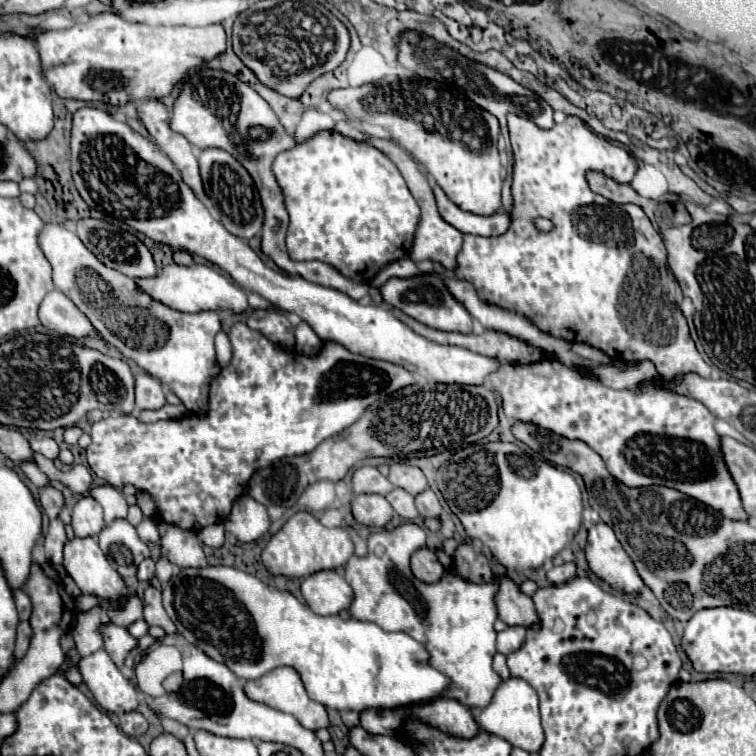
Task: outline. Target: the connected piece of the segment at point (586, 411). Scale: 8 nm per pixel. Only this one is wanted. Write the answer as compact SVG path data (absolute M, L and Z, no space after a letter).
M544 357L542 361L530 365L502 363L494 373L490 373L490 381L502 397L502 409L508 419L536 423L538 427L564 435L566 439L580 439L588 443L604 459L606 469L624 485L672 487L706 503L728 519L748 519L740 501L740 493L736 491L732 477L724 467L724 457L720 455L720 435L714 431L716 417L700 401L672 393L658 385L652 385L640 393L628 389L608 389L598 379L592 379L582 371L570 369L554 357Z

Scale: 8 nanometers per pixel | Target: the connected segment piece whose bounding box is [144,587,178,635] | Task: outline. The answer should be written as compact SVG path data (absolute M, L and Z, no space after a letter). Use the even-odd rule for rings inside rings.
M148 587L144 593L144 619L150 625L160 625L168 635L178 633L176 625L170 621L170 617L166 615L164 607L162 607L162 595L158 589Z

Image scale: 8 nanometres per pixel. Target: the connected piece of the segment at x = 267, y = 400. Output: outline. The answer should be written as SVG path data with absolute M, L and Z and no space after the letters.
M234 323L228 337L232 341L232 361L212 381L204 417L186 415L184 419L156 423L142 423L134 415L108 417L92 425L92 443L86 449L88 465L98 477L118 489L122 489L122 485L134 485L138 491L150 493L156 501L160 519L188 531L200 531L206 525L222 523L230 515L234 499L246 493L254 471L282 457L312 453L324 439L350 427L368 405L414 383L412 373L404 367L354 355L338 343L324 343L320 355L308 357L298 351L276 347L246 323Z

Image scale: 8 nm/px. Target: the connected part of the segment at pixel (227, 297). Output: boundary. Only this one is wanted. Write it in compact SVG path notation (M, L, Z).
M172 263L166 265L160 271L160 275L156 275L156 279L138 279L136 283L140 283L140 287L144 287L144 291L148 291L148 295L152 295L156 301L162 301L164 305L178 311L186 311L186 313L196 313L202 309L210 309L210 311L230 309L234 313L248 311L248 293L236 283L230 283L224 275L220 275L216 269L208 265L186 267Z

